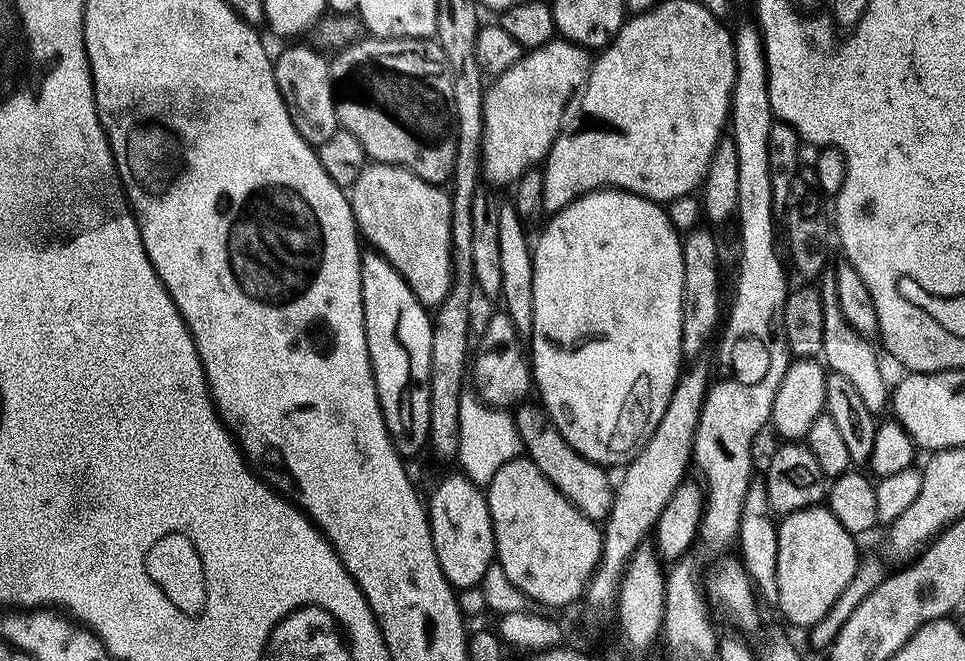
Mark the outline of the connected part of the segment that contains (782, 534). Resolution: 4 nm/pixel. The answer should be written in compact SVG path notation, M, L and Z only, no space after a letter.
M826 506L791 512L777 527L777 598L775 603L792 624L811 626L834 606L838 594L854 578L858 563L857 541L830 514Z

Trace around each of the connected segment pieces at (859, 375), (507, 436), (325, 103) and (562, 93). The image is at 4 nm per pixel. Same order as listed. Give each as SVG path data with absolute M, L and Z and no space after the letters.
M824 278L819 281L818 291L822 298L822 310L824 311L824 329L822 330L822 360L832 372L842 374L854 386L854 391L860 395L866 410L874 414L887 409L890 404L890 384L884 381L884 372L880 369L880 360L876 352L871 348L869 339L860 336L842 318L842 309L838 306L838 294L836 282L832 278Z
M465 390L460 395L458 406L458 464L461 464L463 475L477 486L486 486L506 466L506 462L521 455L520 435L516 432L516 421L507 411L490 408L479 396Z
M292 42L289 48L284 48L280 53L275 53L272 69L274 78L278 82L278 94L282 94L282 102L286 102L286 114L290 114L290 122L294 122L294 130L302 139L310 145L318 146L330 138L338 127L336 119L336 101L338 99L332 78L332 66L329 57L323 56L320 52L315 52L312 48L300 44L304 42Z
M553 38L542 47L527 51L505 74L493 79L485 91L483 106L481 173L487 183L509 187L520 179L527 168L539 165L547 157L565 119L568 100L587 81L591 61L587 49L563 38Z

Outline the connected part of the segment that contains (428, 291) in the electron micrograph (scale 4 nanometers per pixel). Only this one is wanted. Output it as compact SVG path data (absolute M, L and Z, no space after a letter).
M368 162L352 183L350 199L361 237L402 274L418 302L435 309L452 289L449 193L396 164Z

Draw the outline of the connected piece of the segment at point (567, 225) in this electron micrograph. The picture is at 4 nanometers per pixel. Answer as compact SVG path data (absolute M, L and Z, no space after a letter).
M593 190L587 192L585 196L579 196L577 200L572 200L555 213L551 217L552 220L540 232L540 237L535 237L534 247L532 248L532 261L534 262L534 326L530 337L530 367L532 370L532 378L534 381L535 391L540 391L538 397L539 403L542 405L545 412L554 422L554 426L562 434L562 438L566 438L566 442L578 454L582 454L590 462L601 466L609 466L608 464L620 464L619 466L627 465L629 460L634 459L642 450L642 446L650 438L650 434L654 434L654 426L658 426L658 422L662 422L662 414L666 414L666 406L672 397L672 391L676 388L676 382L680 379L682 371L682 262L684 261L684 245L682 243L681 233L674 230L674 226L670 222L667 211L657 201L648 200L644 196L635 196L632 192L622 192L619 190Z

